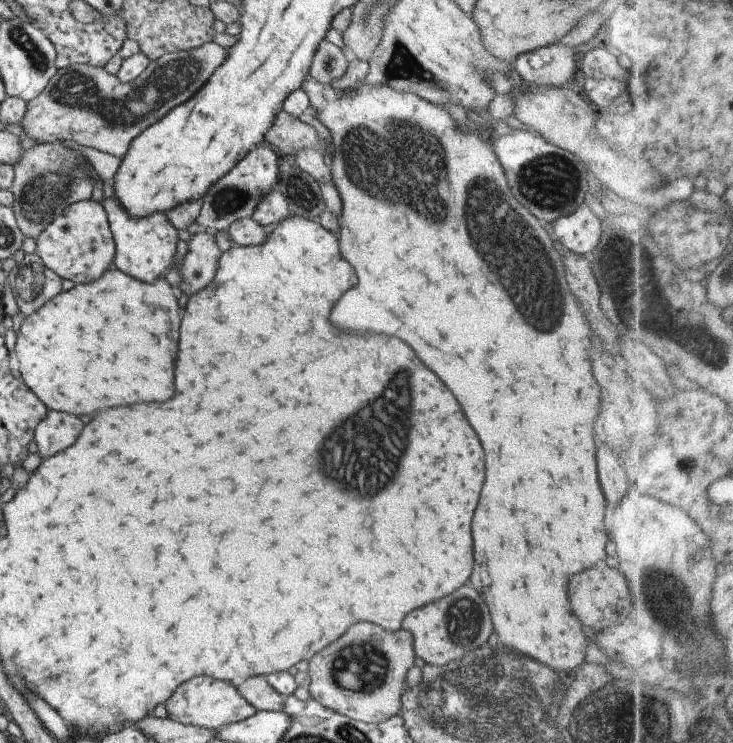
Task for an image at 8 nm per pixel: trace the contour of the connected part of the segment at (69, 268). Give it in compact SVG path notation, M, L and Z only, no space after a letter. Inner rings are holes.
M91 199L69 204L62 213L39 232L36 239L36 253L41 256L42 262L63 279L68 278L74 284L88 284L102 278L102 275L112 266L115 255L115 240L111 233L111 226L103 204Z

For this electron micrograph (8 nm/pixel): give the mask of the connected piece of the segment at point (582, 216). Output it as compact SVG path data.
M584 204L576 212L559 218L551 225L555 240L570 253L584 255L592 252L600 244L602 225L608 220L594 214Z

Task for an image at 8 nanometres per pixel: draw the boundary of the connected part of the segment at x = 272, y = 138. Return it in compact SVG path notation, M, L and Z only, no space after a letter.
M282 109L274 119L272 126L265 134L266 142L279 147L284 155L294 155L303 148L316 146L321 152L321 147L327 145L318 138L317 130L304 123L298 117L289 115Z

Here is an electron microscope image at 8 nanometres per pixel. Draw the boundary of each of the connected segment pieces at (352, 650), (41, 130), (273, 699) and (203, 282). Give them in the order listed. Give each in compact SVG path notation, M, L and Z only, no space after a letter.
M358 622L340 640L332 642L330 646L326 646L309 660L307 672L310 676L308 687L311 698L326 708L350 716L357 722L381 723L399 714L402 693L408 688L406 672L414 666L414 660L416 660L416 653L411 632L407 630L386 632L376 624Z
M215 41L204 43L195 49L173 52L150 61L146 70L131 83L123 83L116 75L109 74L104 67L85 64L71 64L59 68L47 87L31 101L27 102L26 116L21 120L24 132L42 143L74 140L82 146L91 146L96 150L123 159L133 140L146 128L151 127L173 108L193 97L225 61L229 50Z
M265 675L246 679L239 684L240 696L258 711L282 711L284 697L267 681Z
M202 230L192 235L191 242L188 243L188 254L182 264L182 282L179 288L190 296L209 285L216 274L217 262L222 253L214 237L203 234Z

